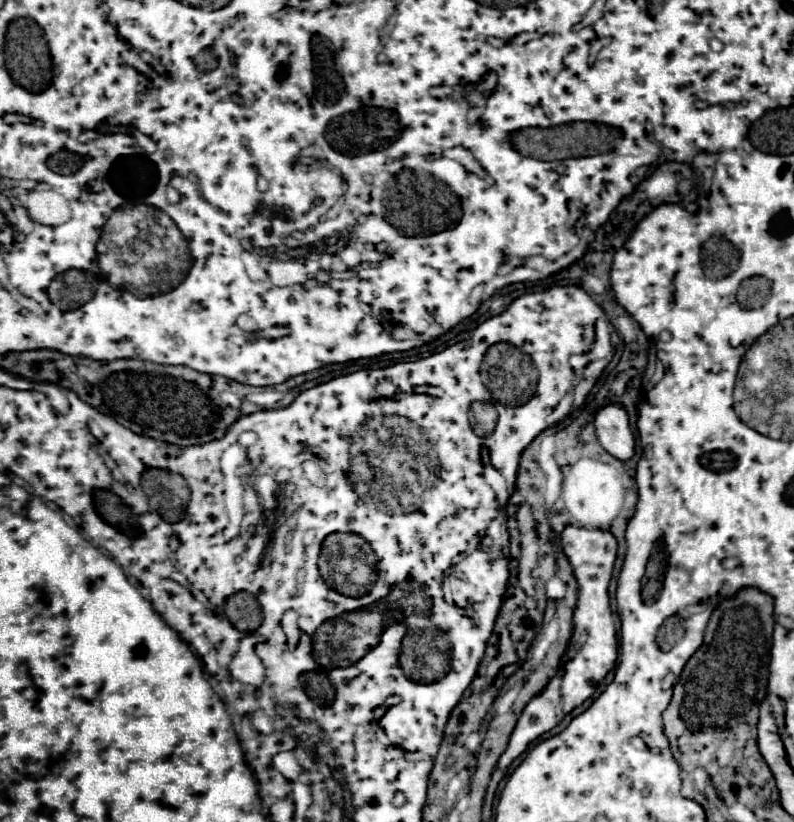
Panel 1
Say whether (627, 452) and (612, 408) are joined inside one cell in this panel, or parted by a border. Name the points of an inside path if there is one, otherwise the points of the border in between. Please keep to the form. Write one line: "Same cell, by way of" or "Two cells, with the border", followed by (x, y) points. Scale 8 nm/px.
Same cell, by way of (621, 433)

